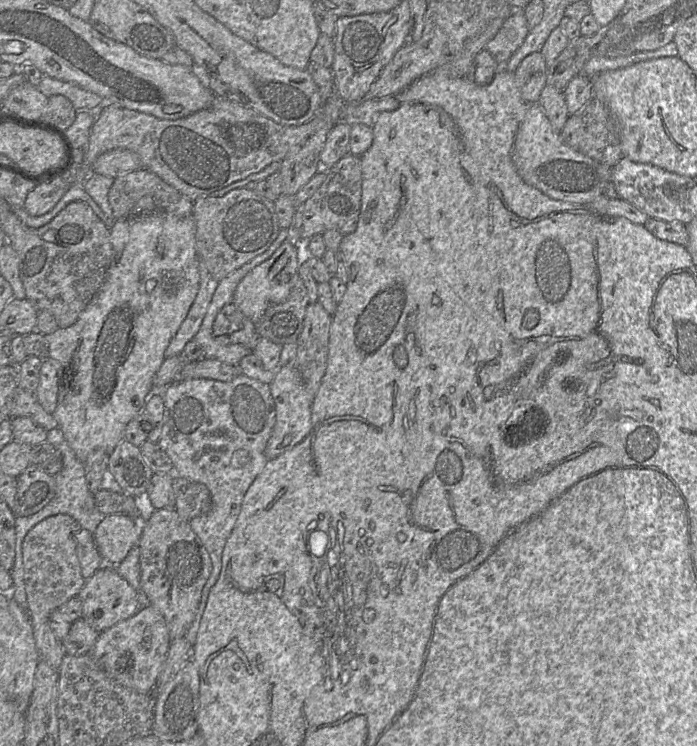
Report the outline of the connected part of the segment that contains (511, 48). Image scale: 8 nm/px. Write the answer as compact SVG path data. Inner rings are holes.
M514 8L497 34L486 43L487 49L498 63L506 62L520 47L529 33L523 8Z

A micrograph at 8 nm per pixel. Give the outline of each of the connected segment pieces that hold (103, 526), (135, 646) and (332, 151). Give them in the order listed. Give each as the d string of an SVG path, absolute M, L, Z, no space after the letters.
M125 513L106 515L93 533L104 562L120 564L129 551L138 546L141 525Z
M149 605L134 616L100 633L88 653L111 678L139 693L150 693L166 660L171 642L162 614Z
M339 121L329 131L318 161L318 172L329 171L341 158L349 153L351 125Z

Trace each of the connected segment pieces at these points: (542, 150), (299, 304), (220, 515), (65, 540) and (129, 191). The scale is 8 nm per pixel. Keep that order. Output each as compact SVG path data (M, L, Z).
M529 104L526 115L520 124L514 139L512 160L517 173L527 184L540 190L545 195L556 200L586 205L602 195L603 188L610 182L611 168L587 155L569 147L551 125L545 112L537 104Z
M298 278L284 302L269 306L261 319L253 322L257 333L280 345L296 342L302 332L309 303L304 282Z
M239 373L233 380L224 382L209 378L184 379L173 382L162 391L165 405L165 422L157 445L169 456L174 474L204 484L212 496L212 509L189 522L191 529L201 540L211 560L211 572L202 589L201 599L185 639L193 646L196 641L202 614L211 587L221 570L224 546L236 523L244 495L268 459L264 450L276 421L276 409L269 384Z
M67 514L49 516L26 534L22 543L24 584L28 603L28 615L33 627L39 661L47 662L59 670L65 652L50 627L51 614L70 599L79 595L85 584L76 554L75 535L81 529Z
M138 169L115 178L108 194L115 220L165 212L178 217L192 215L194 202L177 189L146 169Z

